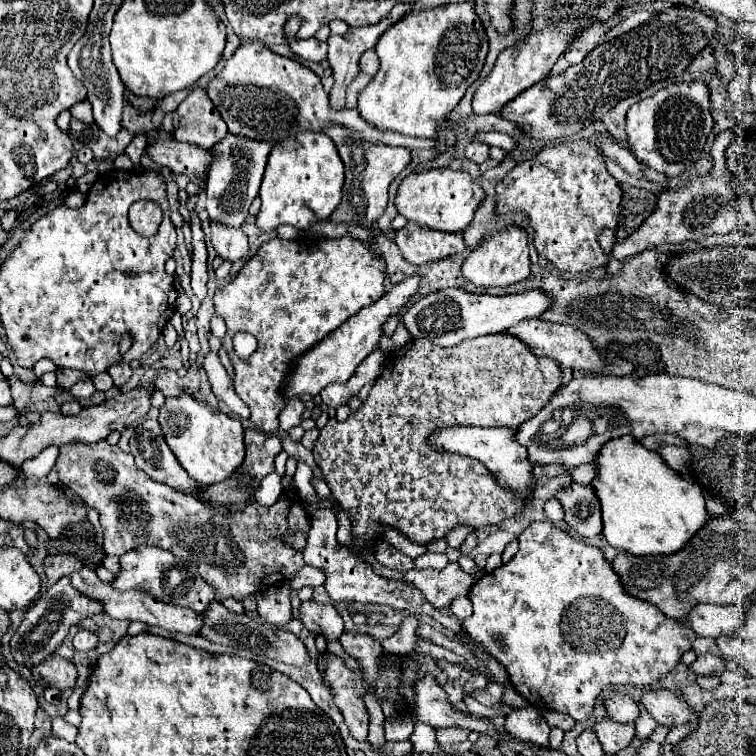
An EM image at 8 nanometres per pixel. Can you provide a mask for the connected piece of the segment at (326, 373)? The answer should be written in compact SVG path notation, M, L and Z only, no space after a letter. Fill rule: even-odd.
M412 275L412 277L392 285L392 289L388 293L384 293L376 303L360 309L352 319L348 319L342 327L338 327L328 339L320 341L312 351L308 351L308 355L304 355L304 359L300 359L300 363L296 363L296 371L292 373L292 391L288 391L288 397L318 395L330 383L346 383L356 373L356 367L370 353L378 351L380 337L384 335L384 331L382 331L384 323L390 317L398 315L408 305L412 295L416 295L416 291L418 291L420 279L422 279L420 275Z

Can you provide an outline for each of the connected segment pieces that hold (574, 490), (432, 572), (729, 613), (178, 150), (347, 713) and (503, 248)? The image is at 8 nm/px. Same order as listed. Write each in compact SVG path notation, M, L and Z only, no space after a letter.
M572 483L556 493L556 499L564 505L564 521L582 537L594 537L602 533L600 503L592 491L592 485Z
M366 555L366 559L372 563L374 571L380 573L382 577L404 579L404 581L416 585L426 595L426 599L438 609L450 605L454 597L468 595L468 591L472 587L472 577L468 573L464 573L458 563L448 563L448 567L444 567L440 571L438 569L410 569L406 573L400 573L400 571L392 571L392 569L384 567L378 561L372 561L372 555Z
M750 599L736 605L696 605L688 615L688 625L700 637L720 637L732 633L744 621Z
M158 139L150 143L146 149L150 157L174 173L190 175L200 179L200 192L206 189L206 179L208 179L208 169L212 163L212 149L202 149L192 143L180 143L176 139Z
M322 653L328 657L328 671L324 675L326 685L330 685L332 695L336 703L340 705L340 711L346 719L346 725L350 727L350 733L358 741L366 741L368 737L368 711L364 707L364 681L362 671L352 673L344 661L332 653Z
M508 227L502 233L496 233L482 241L462 265L462 275L468 283L482 287L508 287L518 281L528 279L530 259L528 259L528 233L518 227Z

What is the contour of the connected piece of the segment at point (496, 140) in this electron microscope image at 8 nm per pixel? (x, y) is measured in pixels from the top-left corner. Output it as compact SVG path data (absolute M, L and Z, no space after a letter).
M478 133L476 139L480 141L486 141L488 145L496 145L496 147L502 147L504 151L512 151L516 147L516 141L506 135L506 133Z

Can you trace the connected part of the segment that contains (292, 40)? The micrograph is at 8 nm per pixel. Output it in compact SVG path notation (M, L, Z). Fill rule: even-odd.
M284 33L286 45L290 51L308 61L322 61L326 57L326 43L320 43L316 37L296 39L296 33Z

